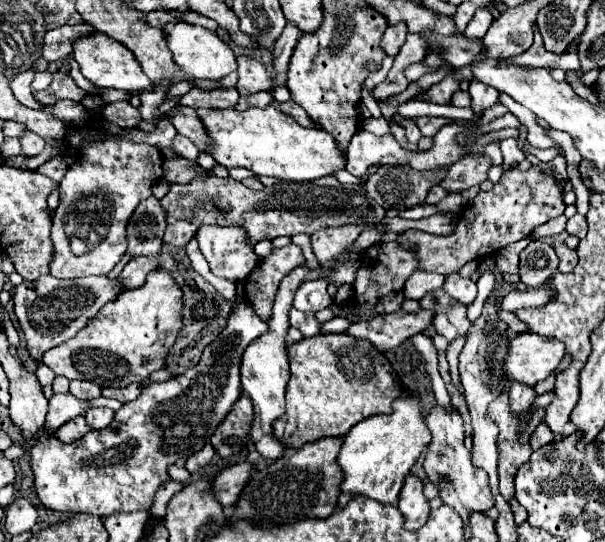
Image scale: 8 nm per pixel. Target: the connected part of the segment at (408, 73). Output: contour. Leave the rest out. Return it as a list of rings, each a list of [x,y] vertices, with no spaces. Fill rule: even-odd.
[[[423,61],[419,64],[412,64],[405,70],[405,76],[409,83],[417,82],[423,75],[429,73],[429,68],[423,64]]]

